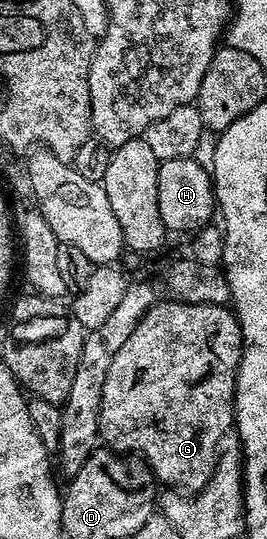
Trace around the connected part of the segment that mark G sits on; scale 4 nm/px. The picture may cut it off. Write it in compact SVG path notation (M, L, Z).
M176 300L158 301L146 314L143 320L127 336L127 344L115 352L115 360L111 360L111 369L107 372L107 380L103 384L103 400L101 401L101 432L106 447L118 452L132 452L142 456L149 463L149 469L158 483L166 482L169 488L186 488L188 491L201 490L211 476L214 475L213 461L217 458L217 445L225 438L225 433L232 431L235 426L233 413L233 399L237 396L237 369L241 363L241 325L237 322L237 315L228 305L195 304Z

